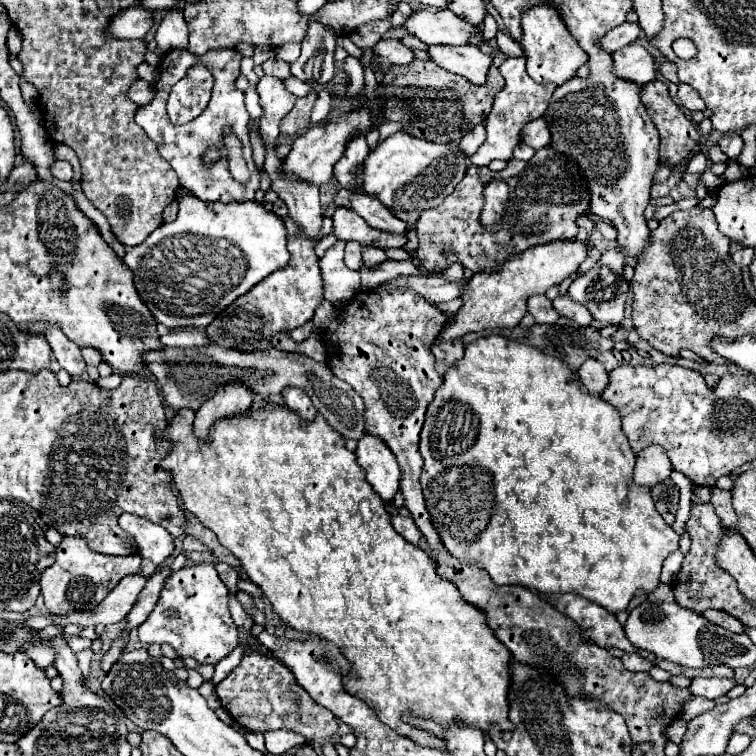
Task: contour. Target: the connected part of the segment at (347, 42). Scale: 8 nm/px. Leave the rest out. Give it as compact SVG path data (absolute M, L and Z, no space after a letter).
M338 36L338 40L336 40L336 44L338 46L342 46L350 56L354 56L354 58L358 58L358 60L362 60L362 54L364 54L364 50L362 48L358 48L348 36Z

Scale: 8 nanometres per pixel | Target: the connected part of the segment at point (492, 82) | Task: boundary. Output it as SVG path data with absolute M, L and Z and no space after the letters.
M414 60L410 66L390 66L390 70L384 76L384 84L380 84L380 94L384 98L384 120L398 120L404 124L404 130L408 134L420 136L424 140L432 140L432 142L454 142L460 140L468 130L472 130L476 124L482 124L488 116L488 112L492 110L492 102L496 98L496 94L500 92L500 88L504 86L504 78L500 76L498 68L490 68L488 74L488 82L480 88L476 88L474 84L468 84L468 80L464 80L462 76L450 74L448 70L440 68L436 62L432 60Z

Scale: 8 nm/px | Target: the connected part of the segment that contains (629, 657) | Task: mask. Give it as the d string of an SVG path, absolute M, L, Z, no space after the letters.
M624 654L622 664L632 672L650 672L650 668L654 666L650 660L642 658L640 654Z

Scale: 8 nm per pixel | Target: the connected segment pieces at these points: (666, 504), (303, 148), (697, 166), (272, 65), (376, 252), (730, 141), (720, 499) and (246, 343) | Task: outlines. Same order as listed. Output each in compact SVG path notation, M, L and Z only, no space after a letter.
M666 478L666 480L658 482L656 486L652 486L652 498L654 498L656 510L660 512L660 516L668 524L672 524L676 510L678 510L678 498L680 498L680 492L678 492L676 484L672 482L672 478Z
M362 106L360 110L350 110L346 114L340 114L340 116L332 116L328 120L322 120L320 124L314 124L310 126L304 134L300 134L294 144L292 144L292 150L290 154L286 156L284 160L284 166L282 170L288 172L288 174L294 174L294 176L300 176L302 180L308 180L312 184L324 184L330 180L332 176L332 166L340 160L340 156L344 154L344 146L356 138L356 136L364 136L368 130L372 130L376 120L372 120L372 114L370 114L370 108L368 106Z
M700 152L700 154L696 154L696 156L688 162L686 172L690 172L690 174L702 174L706 166L708 166L708 160L706 160L706 156Z
M270 58L270 60L266 60L266 62L262 64L262 70L264 70L264 74L276 76L276 78L280 78L280 80L284 80L284 78L290 76L290 64L284 62L284 60L280 60L280 58Z
M364 248L362 250L362 258L364 258L364 262L368 266L374 266L378 262L384 262L386 260L386 254L384 254L382 248Z
M724 134L718 144L720 144L722 152L728 158L732 158L732 160L736 160L738 154L740 154L740 150L742 150L742 138L740 138L740 134Z
M712 486L712 494L710 494L710 502L716 508L716 514L722 520L724 528L736 528L736 512L732 508L732 492L730 490L722 490L718 486Z
M304 232L290 234L288 236L288 252L290 262L286 268L276 270L272 276L266 276L252 292L246 292L236 300L236 304L230 304L216 320L206 328L206 334L214 344L236 348L236 350L262 350L268 348L266 338L276 332L288 332L292 328L298 328L312 320L314 310L324 300L322 292L322 276L318 268L318 256L314 252L314 240L308 238Z

